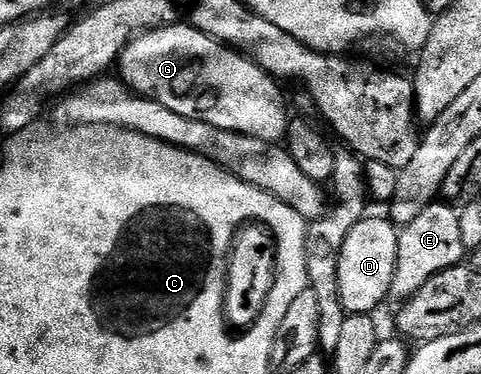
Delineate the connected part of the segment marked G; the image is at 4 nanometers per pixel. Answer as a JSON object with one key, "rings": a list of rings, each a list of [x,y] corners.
{"rings":[[[180,22],[167,28],[158,28],[136,36],[128,44],[117,61],[117,72],[122,83],[132,92],[147,96],[150,100],[161,102],[169,110],[181,114],[181,118],[193,118],[197,122],[209,122],[221,130],[240,132],[253,138],[279,142],[287,135],[287,104],[283,101],[280,81],[261,70],[251,60],[246,60],[240,52],[219,43],[212,36],[198,32],[190,23]]]}

